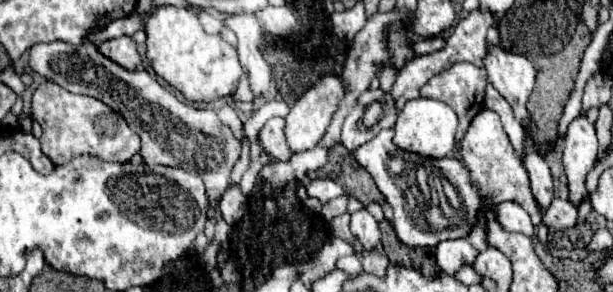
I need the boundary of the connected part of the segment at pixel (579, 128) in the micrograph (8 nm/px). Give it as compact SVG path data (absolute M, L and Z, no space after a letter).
M578 115L570 121L566 137L564 137L564 167L568 175L570 187L570 203L580 205L586 197L584 177L596 163L596 131L594 125L586 119L586 115Z

